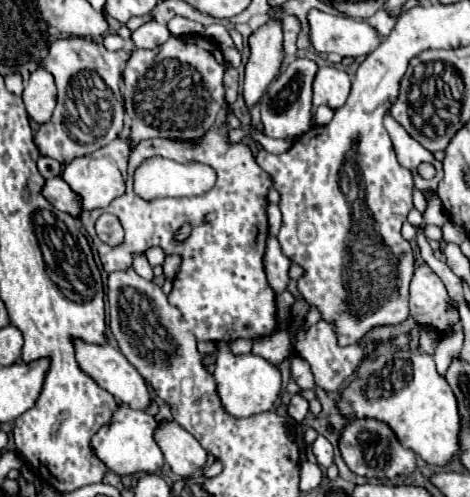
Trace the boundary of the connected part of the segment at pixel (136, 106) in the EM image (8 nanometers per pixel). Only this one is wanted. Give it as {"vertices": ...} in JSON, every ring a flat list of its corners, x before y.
{"vertices":[[171,36,163,46,155,50,135,48,131,58,125,62,123,80,125,80,125,110,131,118,131,146,137,146,147,138,185,138,199,140,211,124,217,124,221,106,225,104,225,96,221,98,221,80,225,72,225,62,221,58,221,50,213,46,211,40,203,36,175,38]]}

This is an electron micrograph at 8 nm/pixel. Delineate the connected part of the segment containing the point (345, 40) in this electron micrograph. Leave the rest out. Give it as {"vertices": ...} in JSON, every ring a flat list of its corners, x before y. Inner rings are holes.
{"vertices":[[311,10,307,14,309,40,321,54,337,52,341,56,367,56,379,46,379,34,365,22,343,14]]}

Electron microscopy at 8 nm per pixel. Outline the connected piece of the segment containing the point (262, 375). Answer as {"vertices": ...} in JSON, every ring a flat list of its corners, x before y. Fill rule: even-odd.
{"vertices":[[217,344,217,346,219,346,219,354,217,354,213,378,215,378,215,386,217,386,215,392,217,392,225,412,231,414,233,418,249,418,253,414,267,412,273,406,273,402,277,400,279,390,281,390,279,370,257,356,247,356,247,358,233,356,229,350,229,344]]}

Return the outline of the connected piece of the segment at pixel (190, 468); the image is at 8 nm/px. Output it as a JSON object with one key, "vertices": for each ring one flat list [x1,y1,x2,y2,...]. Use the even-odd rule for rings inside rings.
{"vertices":[[177,422,159,424,155,438,165,454,165,462,179,476,189,476,203,468,207,462,207,452,203,446]]}

